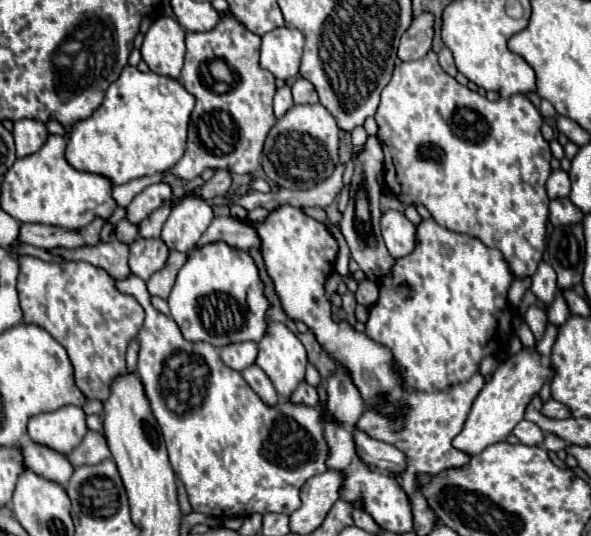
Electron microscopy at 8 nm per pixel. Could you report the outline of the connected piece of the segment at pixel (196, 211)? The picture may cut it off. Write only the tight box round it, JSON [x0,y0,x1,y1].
[162,197,214,253]

